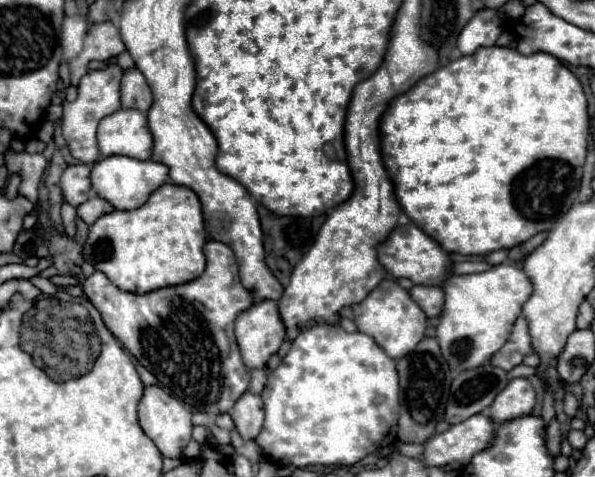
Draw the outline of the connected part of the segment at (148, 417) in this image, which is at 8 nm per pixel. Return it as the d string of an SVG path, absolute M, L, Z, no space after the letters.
M147 385L143 389L143 397L139 401L139 423L141 423L141 429L145 431L145 435L167 457L179 457L181 451L185 449L185 445L191 441L191 429L193 429L191 411L187 411L179 399L171 397L159 385Z

